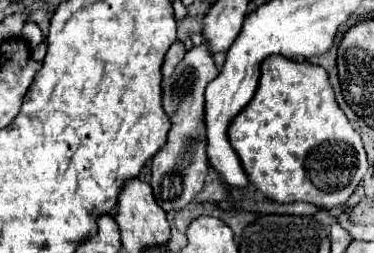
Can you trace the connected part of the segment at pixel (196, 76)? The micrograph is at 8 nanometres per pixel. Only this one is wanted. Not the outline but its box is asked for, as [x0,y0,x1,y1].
[151,44,217,210]

